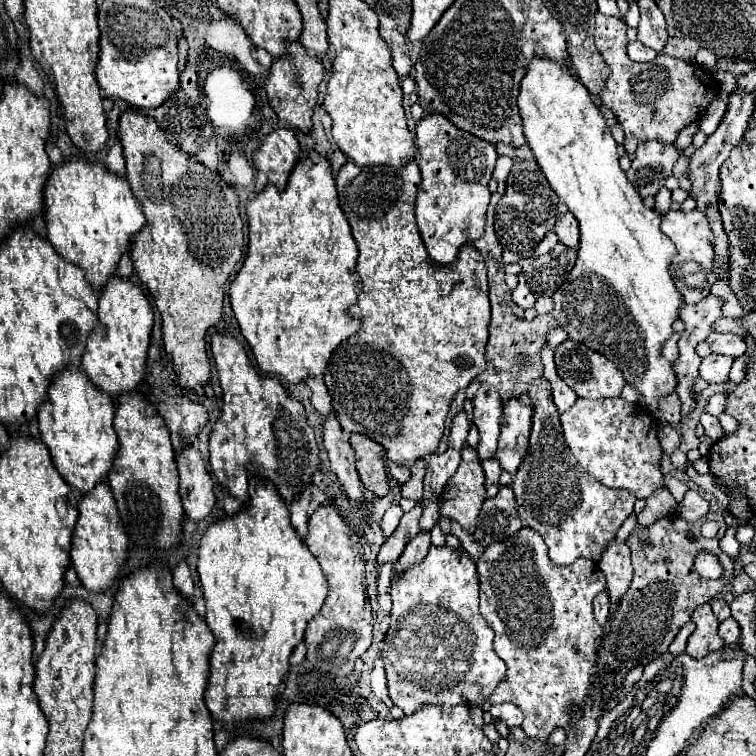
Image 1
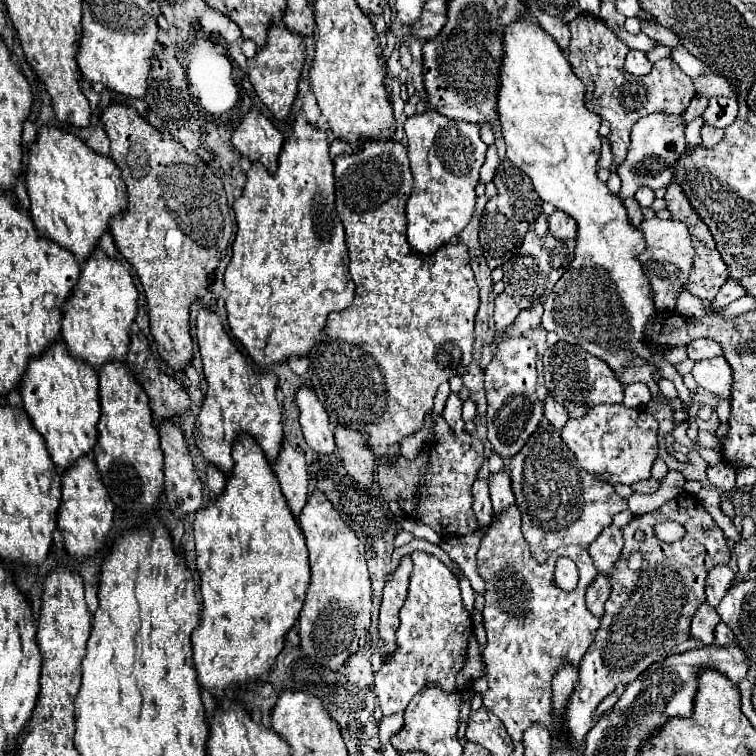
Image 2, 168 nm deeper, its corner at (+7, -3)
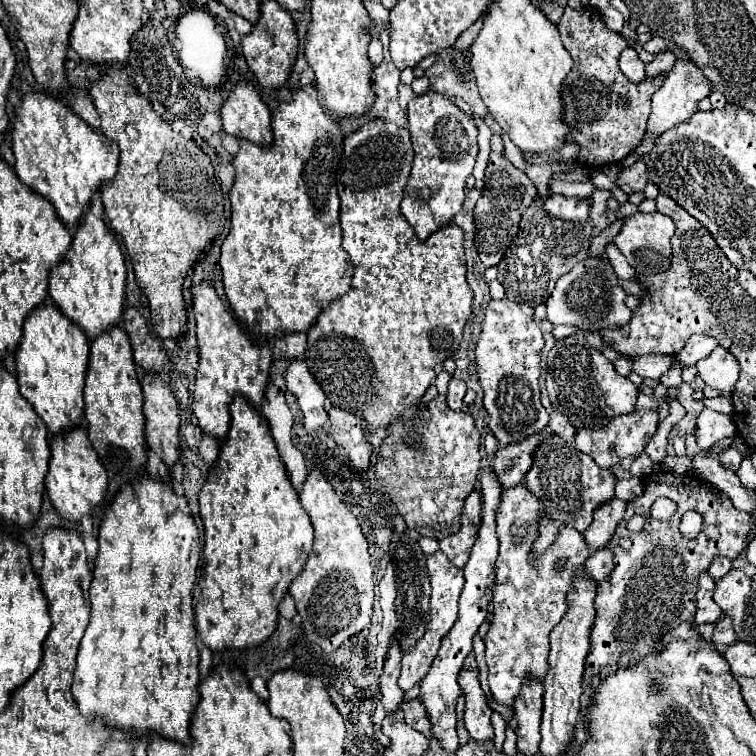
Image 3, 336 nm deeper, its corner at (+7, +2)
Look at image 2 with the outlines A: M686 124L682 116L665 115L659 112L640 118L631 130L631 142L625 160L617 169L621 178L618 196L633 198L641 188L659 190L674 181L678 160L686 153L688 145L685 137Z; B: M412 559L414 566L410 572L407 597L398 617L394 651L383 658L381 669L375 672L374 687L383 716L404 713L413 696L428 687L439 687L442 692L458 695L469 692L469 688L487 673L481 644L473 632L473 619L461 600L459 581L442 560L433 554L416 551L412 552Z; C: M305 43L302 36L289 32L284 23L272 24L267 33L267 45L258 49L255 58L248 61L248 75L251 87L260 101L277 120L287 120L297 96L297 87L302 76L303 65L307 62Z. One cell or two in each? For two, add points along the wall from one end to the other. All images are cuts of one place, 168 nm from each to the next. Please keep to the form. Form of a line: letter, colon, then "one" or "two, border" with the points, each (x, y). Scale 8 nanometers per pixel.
A: one
B: one
C: one

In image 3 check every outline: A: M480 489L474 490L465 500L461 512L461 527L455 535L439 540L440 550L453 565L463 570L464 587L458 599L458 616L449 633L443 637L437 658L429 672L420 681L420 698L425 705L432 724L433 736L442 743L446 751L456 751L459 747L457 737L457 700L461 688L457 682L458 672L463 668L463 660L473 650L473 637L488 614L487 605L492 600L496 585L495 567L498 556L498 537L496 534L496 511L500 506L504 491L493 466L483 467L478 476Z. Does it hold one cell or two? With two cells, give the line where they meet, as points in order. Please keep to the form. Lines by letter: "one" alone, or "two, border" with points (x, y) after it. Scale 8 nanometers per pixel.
A: two, border (479, 489), (481, 495), (480, 521), (476, 539), (470, 548), (468, 561), (463, 570)

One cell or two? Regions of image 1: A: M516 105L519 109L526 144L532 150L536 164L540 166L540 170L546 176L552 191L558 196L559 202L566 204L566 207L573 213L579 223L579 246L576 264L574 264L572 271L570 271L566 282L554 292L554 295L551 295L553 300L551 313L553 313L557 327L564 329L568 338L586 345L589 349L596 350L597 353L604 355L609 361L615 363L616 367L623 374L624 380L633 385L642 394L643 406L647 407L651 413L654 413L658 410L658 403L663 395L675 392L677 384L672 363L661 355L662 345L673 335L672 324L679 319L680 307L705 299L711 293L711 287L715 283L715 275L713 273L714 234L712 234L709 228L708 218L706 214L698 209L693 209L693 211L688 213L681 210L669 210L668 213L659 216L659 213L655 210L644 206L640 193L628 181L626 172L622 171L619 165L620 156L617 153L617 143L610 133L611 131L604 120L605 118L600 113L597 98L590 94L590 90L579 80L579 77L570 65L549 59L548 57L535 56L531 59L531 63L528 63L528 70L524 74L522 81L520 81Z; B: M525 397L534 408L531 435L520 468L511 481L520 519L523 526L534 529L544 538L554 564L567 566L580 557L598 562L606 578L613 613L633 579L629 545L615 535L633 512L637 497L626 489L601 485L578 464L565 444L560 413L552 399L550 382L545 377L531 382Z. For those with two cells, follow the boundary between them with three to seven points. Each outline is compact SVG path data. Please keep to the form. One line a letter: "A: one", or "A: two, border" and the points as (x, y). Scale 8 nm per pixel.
A: two, border (661, 216), (659, 229), (675, 247), (675, 254), (667, 267), (668, 272), (685, 303)
B: two, border (614, 538), (603, 549), (598, 561)

